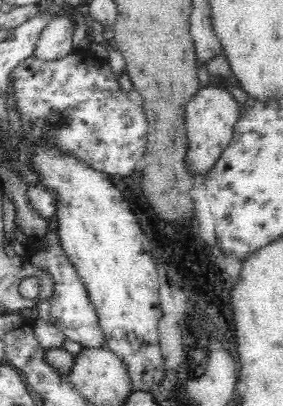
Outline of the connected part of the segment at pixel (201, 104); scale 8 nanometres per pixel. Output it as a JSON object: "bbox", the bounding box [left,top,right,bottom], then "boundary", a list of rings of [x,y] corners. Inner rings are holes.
{"bbox":[185,83,239,176],"boundary":[[[208,83],[200,87],[187,103],[185,118],[189,141],[189,150],[185,157],[187,168],[194,176],[206,175],[233,137],[236,122],[239,120],[239,104],[230,90]]]}

